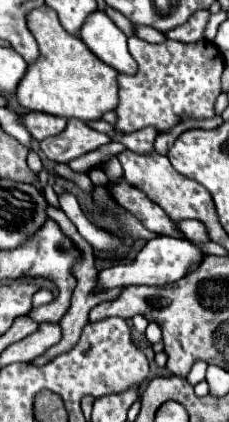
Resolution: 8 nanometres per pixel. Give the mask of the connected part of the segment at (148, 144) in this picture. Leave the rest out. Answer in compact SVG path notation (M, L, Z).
M100 119L100 121L94 121L94 123L88 123L90 127L94 127L96 131L102 131L102 133L110 133L112 141L118 141L122 143L124 147L128 147L130 151L134 153L140 153L140 155L148 155L154 151L154 137L158 135L156 129L148 127L148 129L140 129L140 131L132 131L132 135L126 135L126 133L118 133L118 129L114 125L110 125L108 121Z

